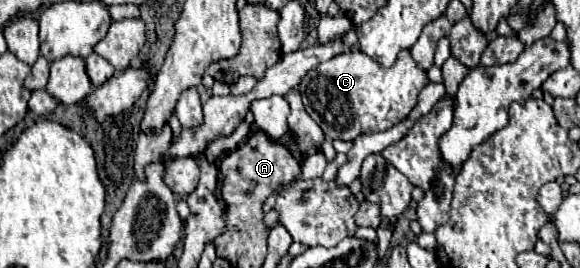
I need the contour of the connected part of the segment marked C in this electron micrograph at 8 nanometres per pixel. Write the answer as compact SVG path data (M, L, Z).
M356 51L336 55L332 61L324 61L308 71L298 85L298 91L302 93L308 115L330 139L352 141L362 133L386 131L400 123L414 109L418 93L426 83L426 71L418 69L410 51L400 51L394 65L388 69L376 65L362 51Z

